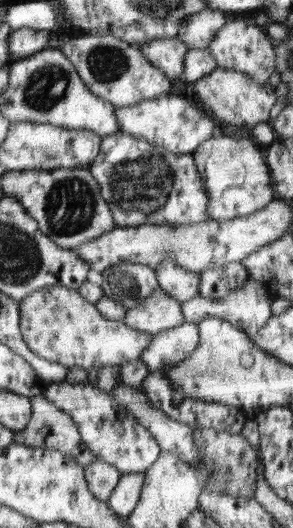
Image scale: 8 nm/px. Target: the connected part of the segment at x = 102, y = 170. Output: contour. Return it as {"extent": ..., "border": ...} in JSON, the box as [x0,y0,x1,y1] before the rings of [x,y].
{"extent":[87,131,211,227],"border":[[[119,131],[103,137],[100,154],[87,169],[100,184],[101,195],[108,201],[117,227],[193,224],[211,220],[207,215],[203,181],[191,154],[174,155],[139,136]]]}

